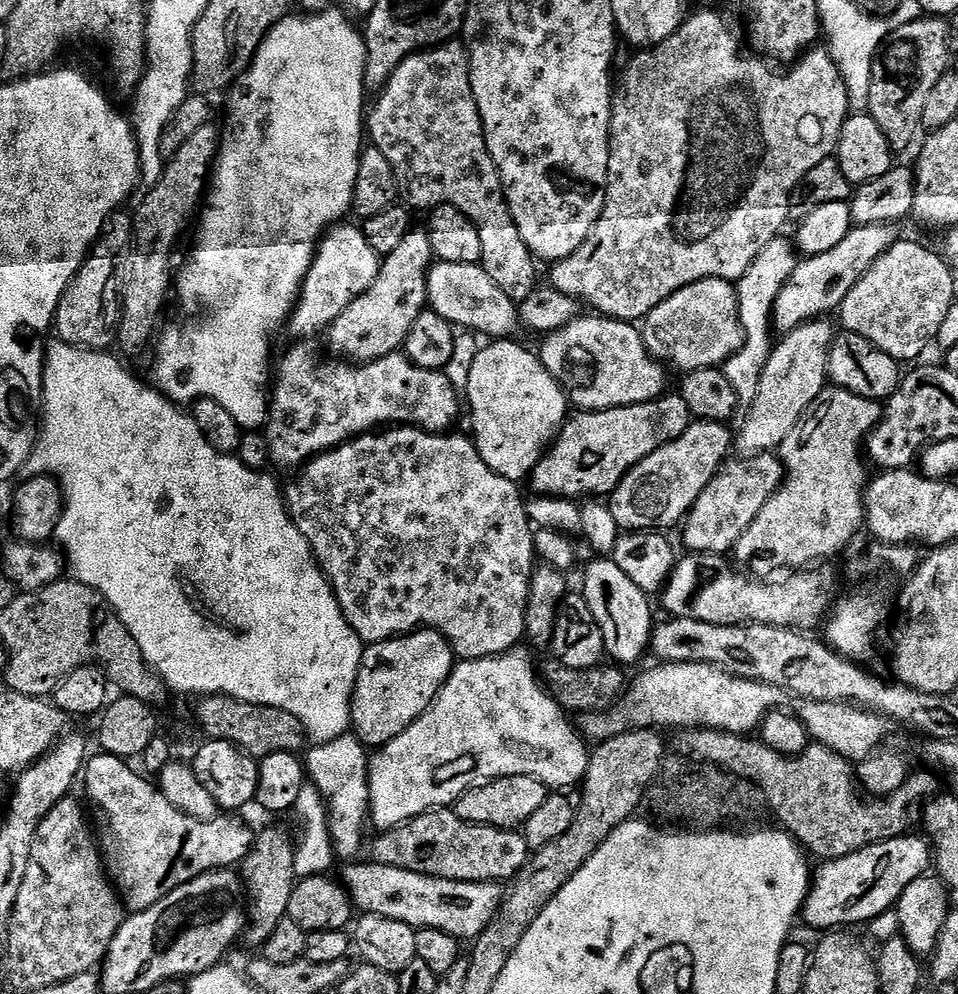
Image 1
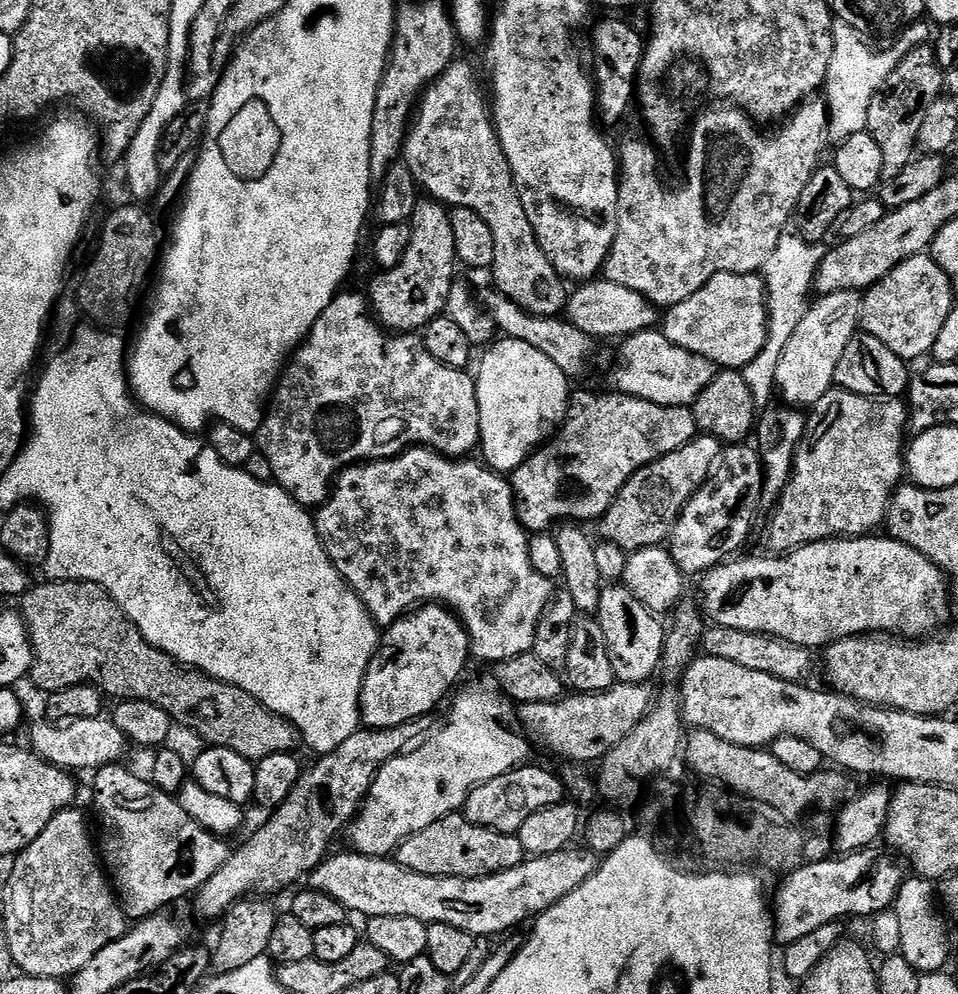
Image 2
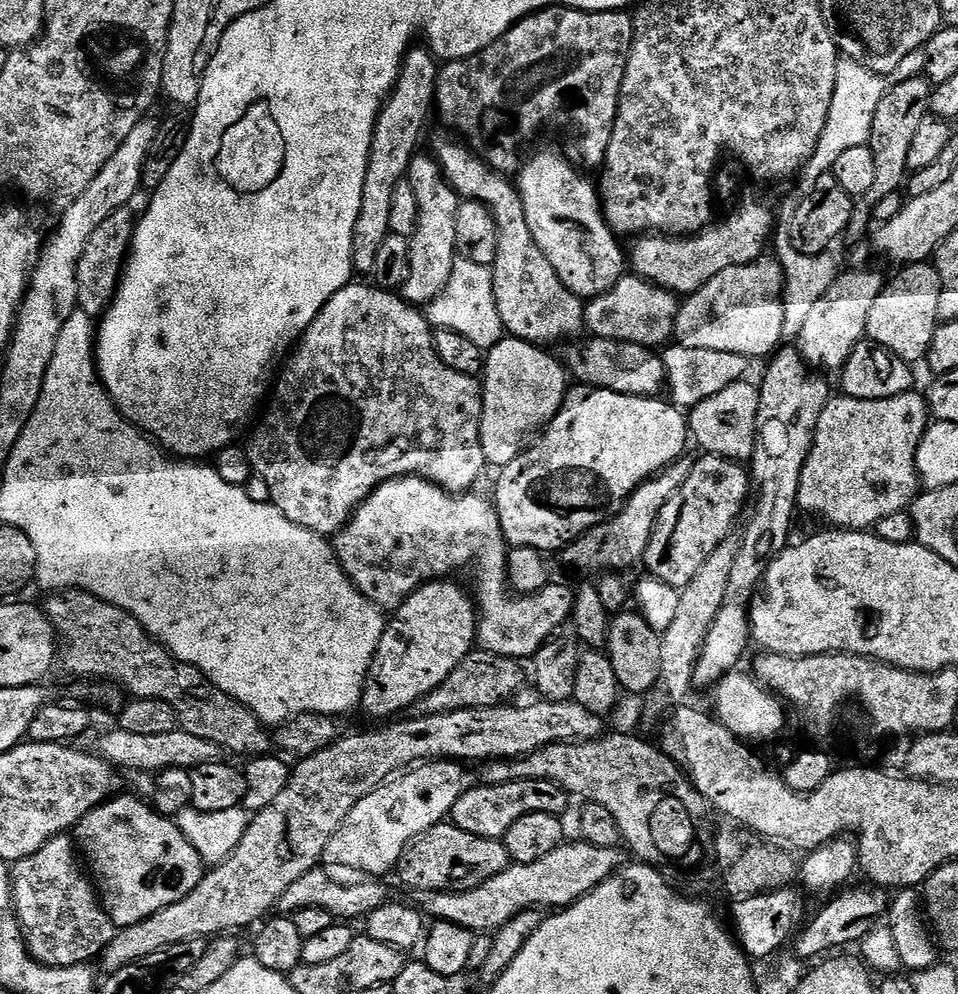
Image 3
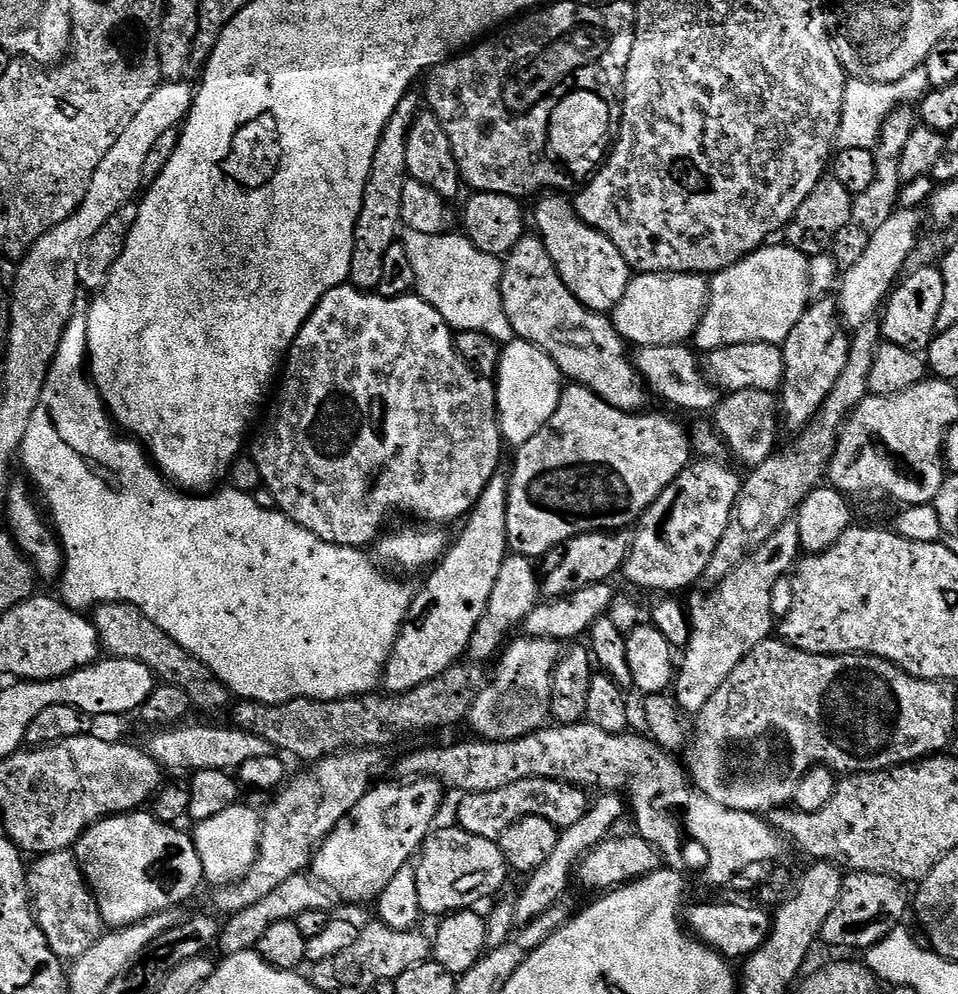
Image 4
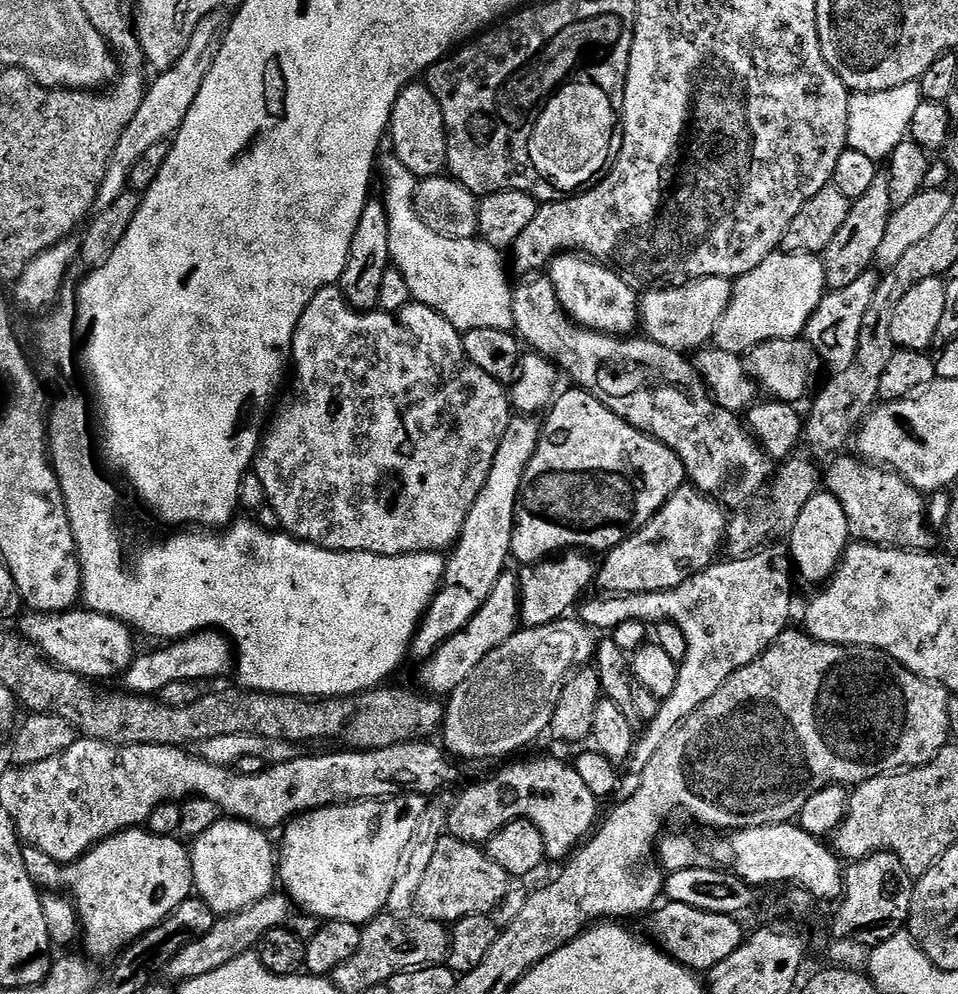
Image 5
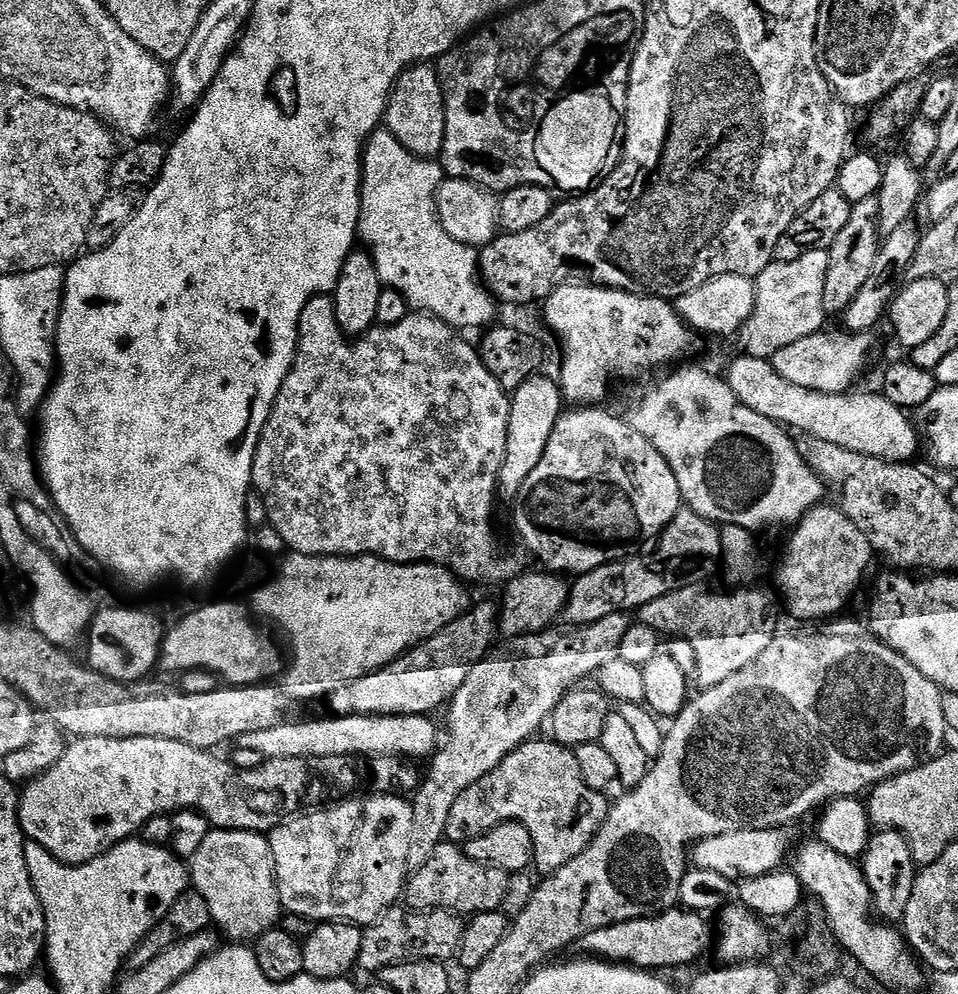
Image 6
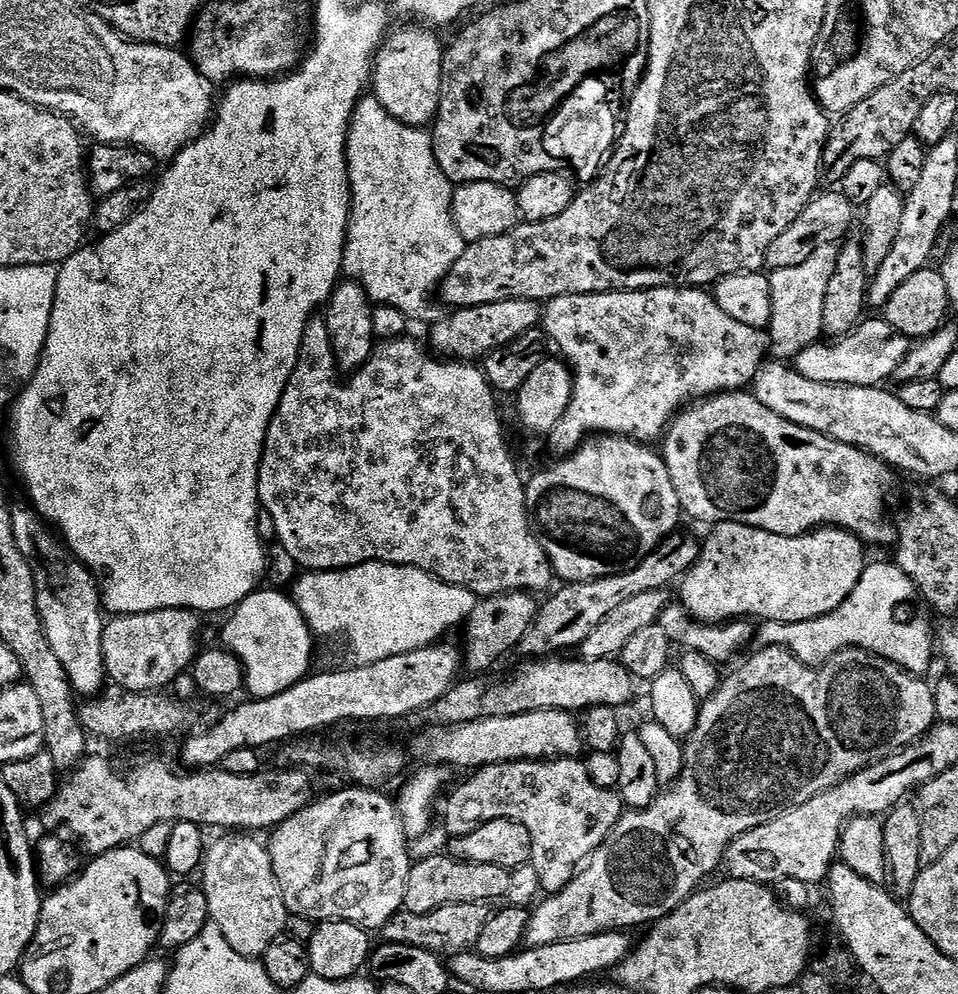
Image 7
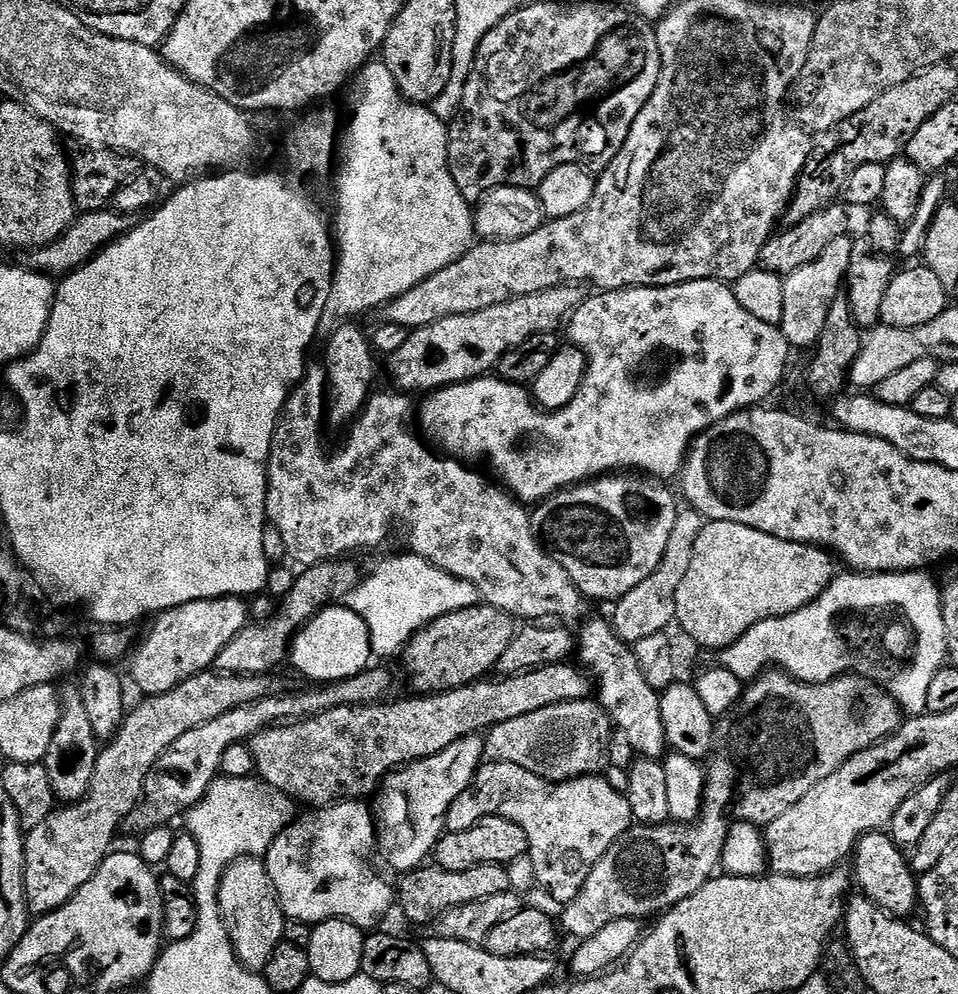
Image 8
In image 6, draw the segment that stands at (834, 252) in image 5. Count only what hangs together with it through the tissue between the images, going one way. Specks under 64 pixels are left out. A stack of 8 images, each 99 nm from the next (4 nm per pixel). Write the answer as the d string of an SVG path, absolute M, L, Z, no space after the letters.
M875 196L862 198L862 202L852 205L850 218L846 221L845 228L826 249L828 269L826 270L826 286L822 290L822 306L829 317L839 317L848 309L850 302L858 298L858 293L862 291L862 286L866 286L874 270L874 261L878 259L881 243L878 202Z

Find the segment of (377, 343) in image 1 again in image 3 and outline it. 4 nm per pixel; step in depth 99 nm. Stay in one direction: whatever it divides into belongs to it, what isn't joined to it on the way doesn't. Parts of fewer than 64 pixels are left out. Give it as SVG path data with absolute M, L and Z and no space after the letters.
M432 154L416 155L408 167L406 181L413 188L419 216L410 236L410 278L403 286L402 295L410 304L427 306L446 290L458 259L458 210L462 197L444 176L440 161Z

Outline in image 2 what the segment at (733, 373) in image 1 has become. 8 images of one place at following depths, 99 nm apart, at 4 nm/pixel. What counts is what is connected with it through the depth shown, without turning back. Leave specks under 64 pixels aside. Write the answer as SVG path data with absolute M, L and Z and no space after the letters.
M789 222L782 230L774 253L770 254L770 258L764 264L762 279L765 283L765 300L768 303L769 317L766 346L759 352L757 358L754 358L754 362L742 370L746 384L754 395L757 411L763 412L773 403L779 359L782 358L782 352L786 350L791 335L808 313L816 272L824 261L827 251L823 243L807 243L797 234L795 223Z

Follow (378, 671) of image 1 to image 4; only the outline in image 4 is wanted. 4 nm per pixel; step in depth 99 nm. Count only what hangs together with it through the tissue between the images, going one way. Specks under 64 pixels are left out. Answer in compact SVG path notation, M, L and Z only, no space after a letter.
M503 474L493 476L478 502L473 506L463 521L464 529L457 540L451 541L440 563L427 573L428 581L412 597L412 605L400 628L398 638L392 647L388 659L386 675L382 680L385 693L409 692L414 686L422 686L422 682L430 682L430 678L438 678L447 668L451 668L467 653L470 634L474 634L474 626L482 622L482 614L486 614L486 606L490 602L490 594L494 594L494 582L498 582L498 570L502 570L502 562L510 555L508 547L508 531L506 530L506 510L508 509L509 477Z

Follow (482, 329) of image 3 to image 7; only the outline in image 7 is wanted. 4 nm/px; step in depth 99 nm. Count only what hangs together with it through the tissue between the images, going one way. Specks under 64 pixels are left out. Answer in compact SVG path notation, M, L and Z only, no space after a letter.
M366 96L360 101L349 128L347 160L352 186L352 214L348 217L343 275L358 281L373 305L394 306L402 310L409 321L425 320L425 325L435 324L441 319L442 312L439 303L432 304L431 296L458 258L462 258L466 241L452 217L454 185L443 174L434 156L431 133L424 128L409 127L394 118L374 96Z

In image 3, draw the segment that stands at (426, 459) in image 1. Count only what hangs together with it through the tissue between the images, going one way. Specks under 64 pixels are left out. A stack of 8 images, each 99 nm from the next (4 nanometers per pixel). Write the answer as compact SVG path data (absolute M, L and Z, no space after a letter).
M399 476L393 480L388 480L385 484L379 484L371 494L366 497L357 507L356 512L352 515L352 519L349 520L340 532L337 532L334 537L334 547L336 550L336 556L340 559L340 564L344 567L344 572L348 577L368 597L374 604L378 605L384 610L395 610L404 603L405 598L410 595L411 592L417 592L423 584L430 584L434 580L442 580L451 577L451 572L456 572L459 568L468 568L471 564L476 564L476 584L480 587L480 596L478 595L478 644L485 652L493 652L494 654L502 654L503 656L509 656L515 660L524 662L529 658L535 657L536 652L552 637L556 636L566 625L571 621L572 609L576 607L576 594L570 587L567 588L564 584L556 584L557 582L550 582L542 590L537 592L530 592L527 594L517 594L508 577L508 554L510 551L510 545L507 540L504 539L504 527L500 525L500 514L495 506L495 503L491 499L488 500L484 496L479 496L476 490L469 490L466 492L449 492L447 488L442 487L440 484L436 484L433 480L427 480L422 476Z

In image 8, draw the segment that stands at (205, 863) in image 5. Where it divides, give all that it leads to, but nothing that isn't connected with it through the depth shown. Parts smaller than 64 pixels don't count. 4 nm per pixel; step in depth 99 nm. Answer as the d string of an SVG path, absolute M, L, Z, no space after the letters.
M246 856L234 861L224 872L218 895L220 898L220 911L224 917L224 925L228 927L228 937L232 943L232 948L236 952L236 959L249 972L263 973L266 962L270 962L270 954L274 954L274 950L279 944L285 943L284 921L286 919L284 907L280 904L276 887L268 873L267 863L263 859L254 856Z

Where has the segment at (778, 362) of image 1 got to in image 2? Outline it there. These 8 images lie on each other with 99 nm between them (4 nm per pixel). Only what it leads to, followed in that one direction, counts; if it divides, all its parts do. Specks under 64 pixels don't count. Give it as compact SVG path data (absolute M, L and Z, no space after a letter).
M835 292L829 296L820 296L809 307L778 363L775 391L779 399L784 399L781 401L785 405L804 410L807 404L808 407L814 406L827 392L832 391L836 383L838 362L842 362L846 346L850 346L861 327L861 307L860 292Z

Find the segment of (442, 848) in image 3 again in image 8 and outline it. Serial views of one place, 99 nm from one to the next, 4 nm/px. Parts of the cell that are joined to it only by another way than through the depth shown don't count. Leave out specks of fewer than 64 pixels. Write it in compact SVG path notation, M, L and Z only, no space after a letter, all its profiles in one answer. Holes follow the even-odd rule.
M483 864L474 870L442 870L435 866L421 866L412 872L403 873L398 883L398 908L404 911L408 920L431 920L436 922L447 914L452 907L470 902L481 902L494 894L512 890L510 874L502 864ZM429 867L429 868L428 868Z

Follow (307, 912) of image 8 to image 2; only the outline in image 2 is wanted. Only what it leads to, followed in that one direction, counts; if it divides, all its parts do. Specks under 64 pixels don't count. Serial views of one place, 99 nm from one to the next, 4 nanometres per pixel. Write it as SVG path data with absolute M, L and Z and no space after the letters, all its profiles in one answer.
M492 686L468 688L465 692L459 692L455 693L457 696L452 704L452 717L445 728L437 727L423 742L395 756L393 760L387 760L380 767L379 774L372 780L371 790L346 832L346 836L352 839L351 847L355 851L364 856L391 857L401 842L418 834L418 830L426 830L426 826L434 826L434 822L459 813L468 795L482 786L482 782L490 782L513 768L521 767L527 761L524 759L528 756L530 741L523 731L514 727L518 716L514 711L513 701Z

